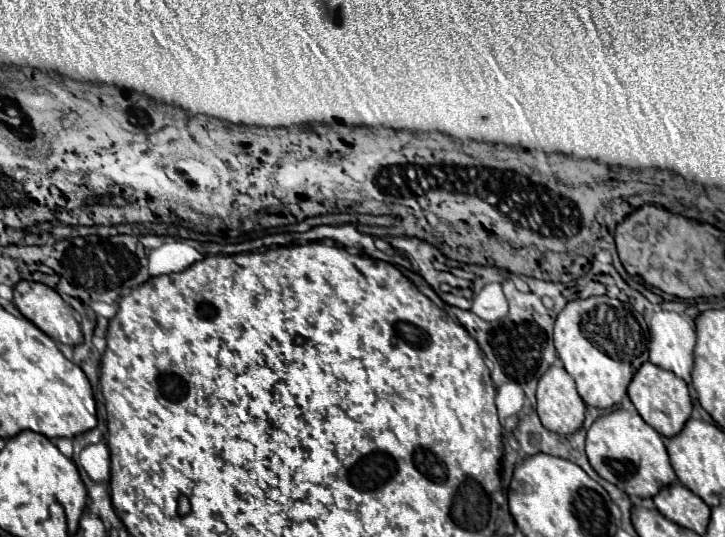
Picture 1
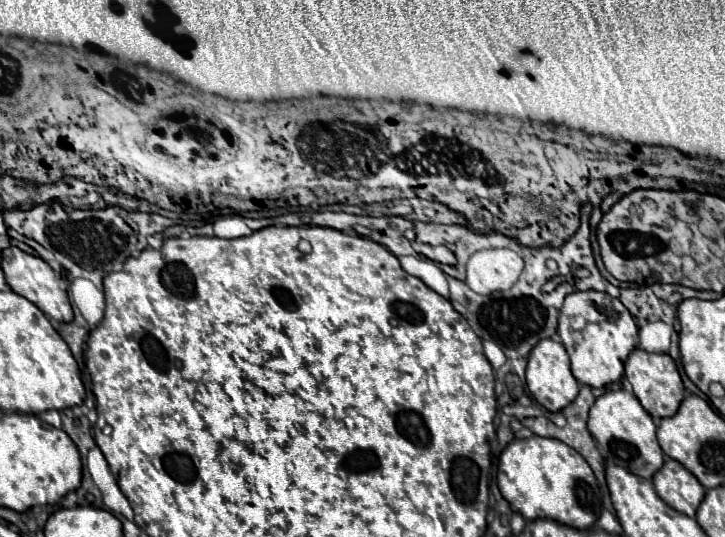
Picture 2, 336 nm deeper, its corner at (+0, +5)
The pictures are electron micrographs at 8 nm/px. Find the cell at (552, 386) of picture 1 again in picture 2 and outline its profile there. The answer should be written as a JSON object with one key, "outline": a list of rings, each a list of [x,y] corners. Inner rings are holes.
{"outline":[[[544,339],[538,341],[538,345],[532,349],[530,357],[528,357],[528,365],[526,365],[526,385],[530,395],[548,411],[556,413],[562,411],[566,405],[570,405],[574,401],[574,397],[580,391],[578,381],[574,379],[572,371],[570,371],[570,361],[568,361],[568,353],[564,349],[562,343],[554,341],[554,339]]]}

